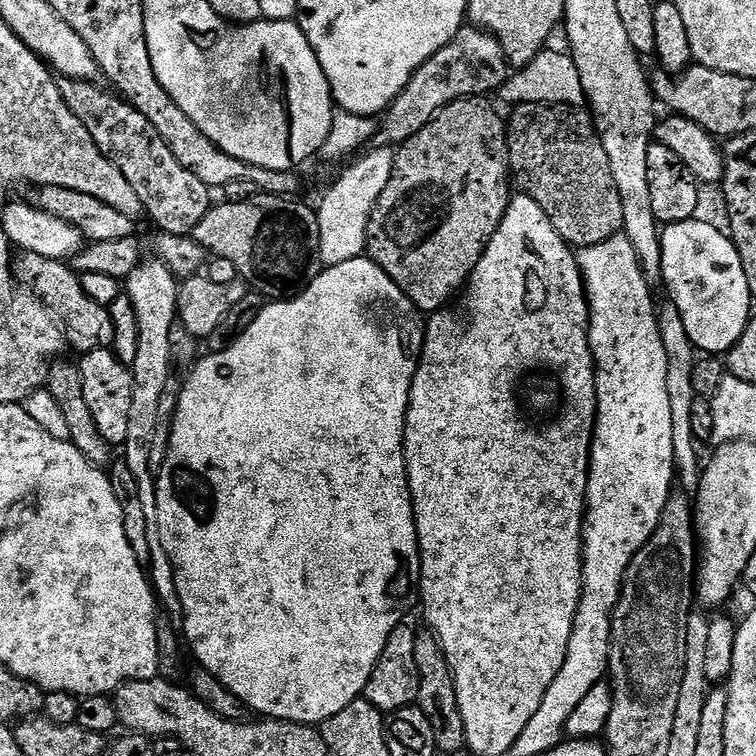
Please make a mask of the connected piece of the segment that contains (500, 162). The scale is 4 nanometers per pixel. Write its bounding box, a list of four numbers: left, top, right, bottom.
[366,98,510,314]

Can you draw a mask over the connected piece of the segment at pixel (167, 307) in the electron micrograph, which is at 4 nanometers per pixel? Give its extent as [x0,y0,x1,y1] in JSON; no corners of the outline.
[122,258,180,618]

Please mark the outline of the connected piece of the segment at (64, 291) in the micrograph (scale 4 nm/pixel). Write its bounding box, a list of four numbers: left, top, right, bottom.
[12,251,113,354]

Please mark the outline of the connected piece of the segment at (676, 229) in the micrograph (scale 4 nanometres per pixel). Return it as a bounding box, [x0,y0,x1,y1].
[660,218,754,354]

